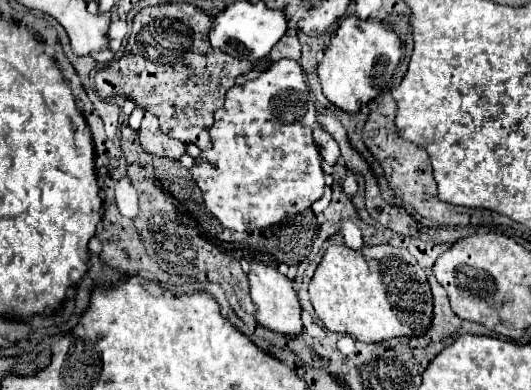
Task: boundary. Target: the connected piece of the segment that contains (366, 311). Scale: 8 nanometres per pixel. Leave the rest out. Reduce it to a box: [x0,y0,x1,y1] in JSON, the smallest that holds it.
[309,244,431,342]

